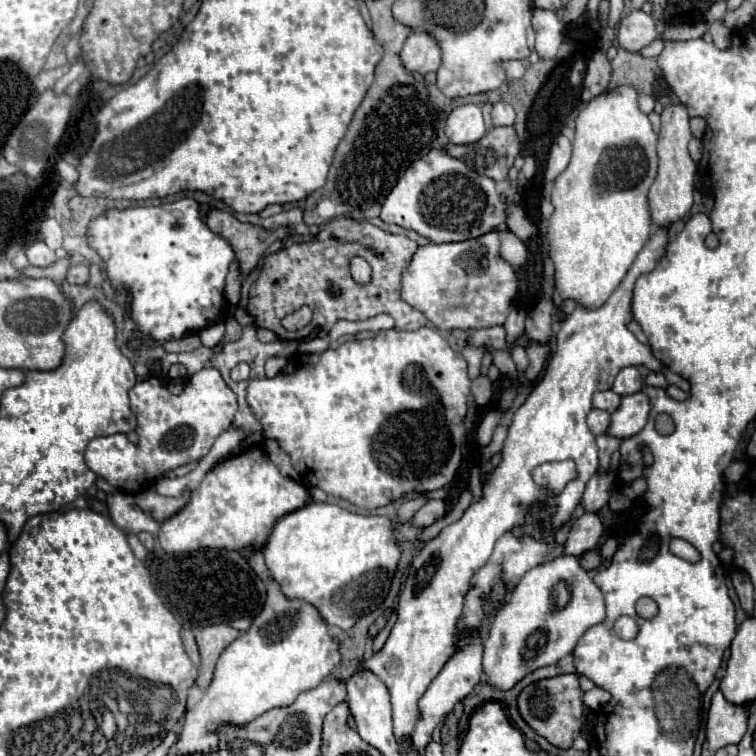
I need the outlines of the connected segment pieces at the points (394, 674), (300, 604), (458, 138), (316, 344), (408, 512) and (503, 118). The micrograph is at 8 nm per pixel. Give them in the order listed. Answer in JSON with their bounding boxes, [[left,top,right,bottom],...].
[[361,227,671,743],[175,551,341,755],[445,105,485,145],[297,337,329,353],[399,495,429,523],[491,103,515,127]]

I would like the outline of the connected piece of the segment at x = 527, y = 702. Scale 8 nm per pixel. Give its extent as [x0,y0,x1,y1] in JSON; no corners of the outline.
[517,675,585,749]

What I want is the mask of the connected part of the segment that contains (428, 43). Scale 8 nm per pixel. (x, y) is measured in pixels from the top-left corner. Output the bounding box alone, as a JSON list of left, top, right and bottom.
[401,31,441,73]

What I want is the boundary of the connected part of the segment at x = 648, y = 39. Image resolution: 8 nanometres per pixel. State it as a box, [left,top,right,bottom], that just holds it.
[617,11,659,51]

